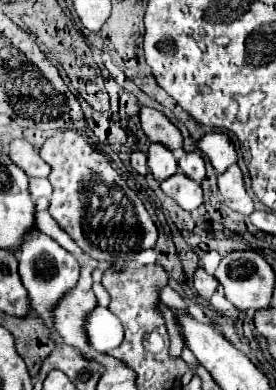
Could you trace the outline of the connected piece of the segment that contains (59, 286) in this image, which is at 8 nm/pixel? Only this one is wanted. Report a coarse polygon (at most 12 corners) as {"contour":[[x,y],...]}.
{"contour":[[34,234],[34,272],[20,272],[30,308],[52,328],[54,306],[80,264],[56,240]]}

